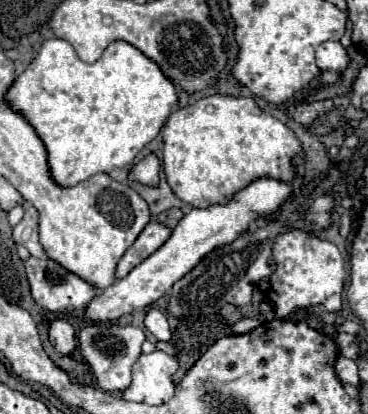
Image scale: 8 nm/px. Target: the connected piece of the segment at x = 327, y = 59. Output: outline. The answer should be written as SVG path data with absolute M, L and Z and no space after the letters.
M323 42L317 52L317 66L321 70L335 70L335 72L343 72L345 68L349 68L351 60L347 50L343 48L341 42Z

